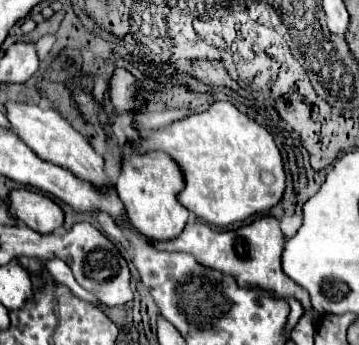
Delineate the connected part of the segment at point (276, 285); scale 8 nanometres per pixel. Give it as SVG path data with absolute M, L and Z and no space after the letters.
M264 215L264 217L256 219L254 223L240 227L236 231L218 231L218 229L212 229L208 223L194 221L194 223L188 223L186 229L174 241L150 241L150 245L156 245L156 249L166 249L166 251L192 253L200 265L218 269L220 273L230 273L242 287L262 289L266 293L282 297L282 299L294 297L302 303L304 313L312 311L310 295L306 293L306 289L302 289L298 283L294 283L290 277L286 277L280 267L284 235L280 231L278 219L274 219L270 215Z

